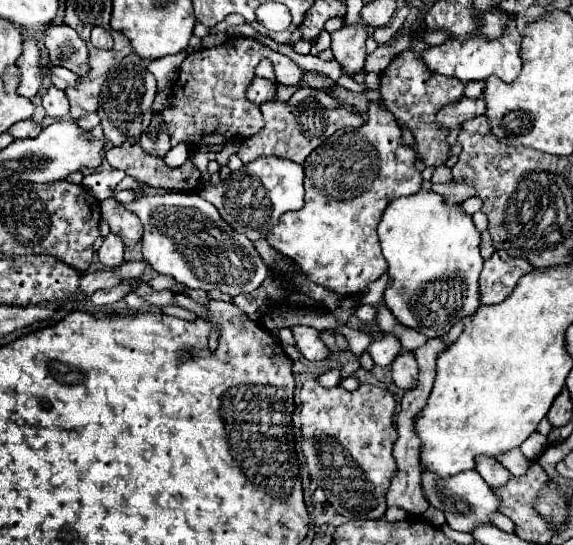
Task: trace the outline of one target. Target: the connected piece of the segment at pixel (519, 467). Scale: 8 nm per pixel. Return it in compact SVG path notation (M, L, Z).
M514 448L514 450L510 450L508 454L498 456L498 462L500 462L512 476L522 476L522 474L528 470L528 466L530 466L530 460L522 456L520 448Z

